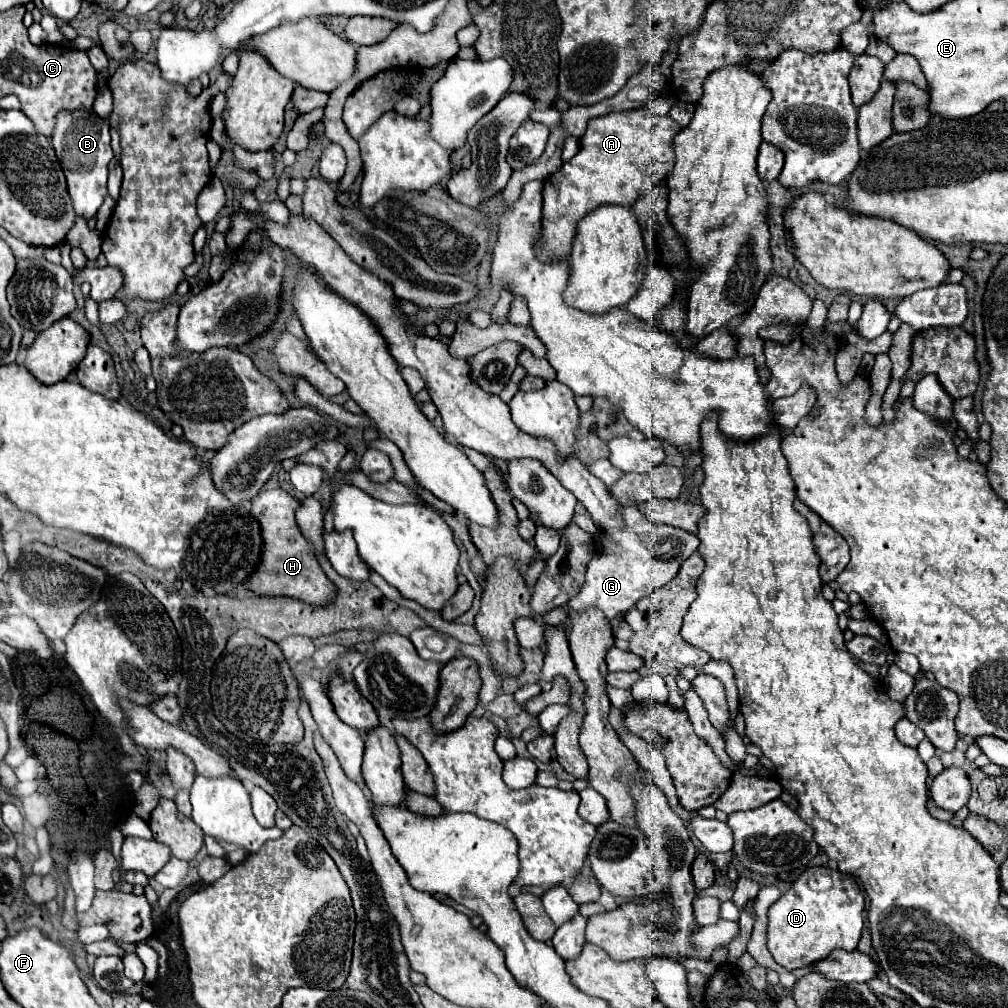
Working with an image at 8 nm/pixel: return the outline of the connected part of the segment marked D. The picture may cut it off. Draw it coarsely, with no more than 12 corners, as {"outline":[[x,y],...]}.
{"outline":[[812,867],[768,910],[786,970],[856,950],[864,896]]}

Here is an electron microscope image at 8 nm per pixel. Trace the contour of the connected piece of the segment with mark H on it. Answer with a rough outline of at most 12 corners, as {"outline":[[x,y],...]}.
{"outline":[[260,490],[264,554],[248,588],[324,606],[336,588],[296,528],[300,502]]}

